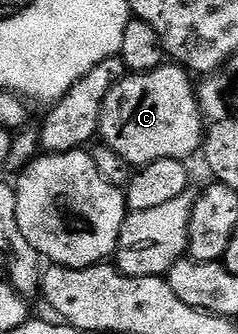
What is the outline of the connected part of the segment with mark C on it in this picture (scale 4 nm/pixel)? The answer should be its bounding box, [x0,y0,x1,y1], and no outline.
[98,63,204,167]

